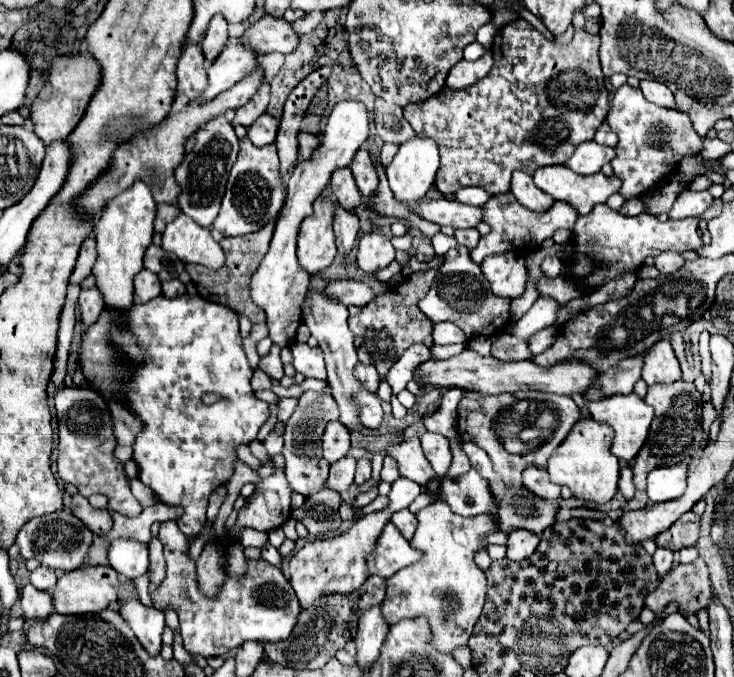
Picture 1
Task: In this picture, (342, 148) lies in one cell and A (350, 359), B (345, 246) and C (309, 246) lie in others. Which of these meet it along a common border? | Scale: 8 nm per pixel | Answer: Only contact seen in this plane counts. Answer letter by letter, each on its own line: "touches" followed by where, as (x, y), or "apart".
A: touches (304, 298)
B: apart
C: touches (297, 236)

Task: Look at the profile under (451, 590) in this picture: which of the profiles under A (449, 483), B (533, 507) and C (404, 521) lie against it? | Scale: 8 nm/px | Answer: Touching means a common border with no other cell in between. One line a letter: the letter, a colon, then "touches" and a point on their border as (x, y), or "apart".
A: touches (451, 509)
B: touches (494, 521)
C: touches (415, 528)

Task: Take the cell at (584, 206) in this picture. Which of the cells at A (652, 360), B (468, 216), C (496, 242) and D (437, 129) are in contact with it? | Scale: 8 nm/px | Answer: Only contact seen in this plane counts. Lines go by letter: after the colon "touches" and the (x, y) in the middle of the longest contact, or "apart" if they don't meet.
A: apart
B: apart
C: touches (569, 203)
D: touches (548, 165)

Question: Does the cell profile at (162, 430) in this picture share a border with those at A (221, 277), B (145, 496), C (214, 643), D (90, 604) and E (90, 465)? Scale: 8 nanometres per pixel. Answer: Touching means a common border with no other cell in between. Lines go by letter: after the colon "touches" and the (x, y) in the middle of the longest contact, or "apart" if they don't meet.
A: touches (218, 303)
B: touches (149, 487)
C: touches (180, 529)
D: apart
E: touches (95, 390)

